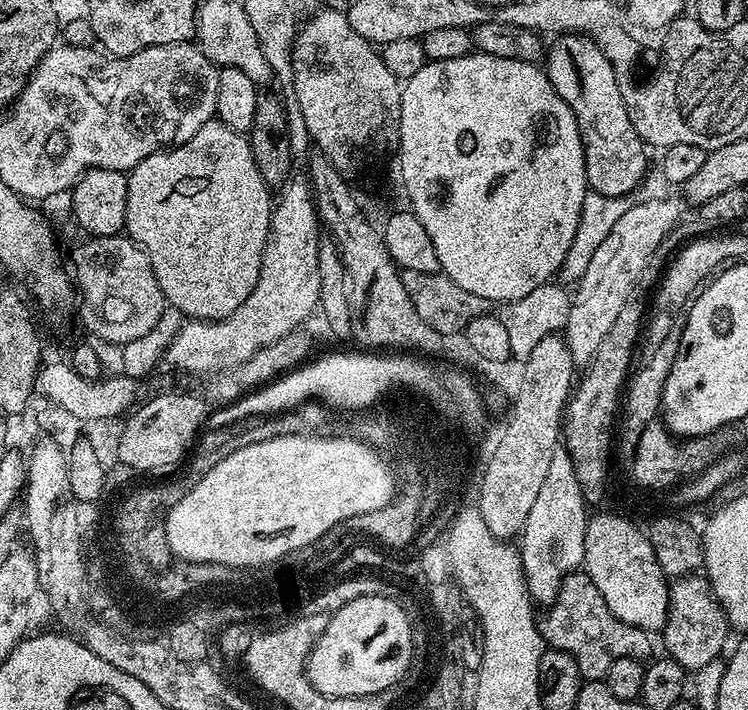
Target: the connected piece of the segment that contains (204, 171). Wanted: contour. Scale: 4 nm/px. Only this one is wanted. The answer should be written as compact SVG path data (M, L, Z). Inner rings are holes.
M213 118L206 122L206 126L202 126L202 130L198 130L198 134L194 134L194 138L190 138L190 142L177 144L174 148L166 148L162 152L155 152L142 158L142 162L138 162L138 166L134 166L131 172L127 173L127 178L124 232L128 239L140 245L144 253L150 258L152 269L158 278L158 286L162 290L165 301L171 307L173 304L181 312L181 317L193 320L221 320L234 314L234 310L238 310L238 306L242 306L242 302L246 302L246 298L250 298L250 290L254 290L254 286L258 282L258 274L262 266L262 254L266 246L268 227L272 221L272 209L274 207L273 193L268 193L271 192L270 185L262 178L262 174L254 162L254 154L252 147L248 145L247 135L230 130L230 126L226 126L220 120Z

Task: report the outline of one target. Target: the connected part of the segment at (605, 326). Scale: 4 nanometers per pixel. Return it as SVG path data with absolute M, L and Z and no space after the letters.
M676 200L629 203L626 214L618 218L614 230L610 230L602 246L598 246L590 266L586 266L586 274L582 274L582 278L575 281L576 290L571 293L569 320L562 331L562 339L568 345L573 365L586 366L592 361L594 354L598 354L598 346L602 346L602 340L618 322L622 306L633 297L632 280L635 280L640 268L652 264L658 246L662 246L662 242L681 220L680 204Z

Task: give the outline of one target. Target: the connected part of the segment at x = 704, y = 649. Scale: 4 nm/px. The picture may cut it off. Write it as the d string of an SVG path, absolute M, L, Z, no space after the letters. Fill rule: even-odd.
M703 574L677 576L669 587L668 617L662 629L664 649L667 655L684 667L685 673L691 674L702 670L709 662L721 659L720 651L728 640L730 625L722 606L716 601L716 595L708 584L708 577Z

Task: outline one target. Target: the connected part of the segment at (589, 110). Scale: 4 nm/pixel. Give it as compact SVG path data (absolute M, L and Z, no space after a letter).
M560 34L546 48L546 71L554 90L566 106L574 114L578 122L578 130L584 147L586 162L586 178L589 189L607 196L631 197L631 192L644 180L648 172L648 152L644 139L634 130L634 122L630 122L630 114L626 114L626 102L622 102L622 90L618 90L618 82L614 78L614 66L606 58L593 40L583 34Z

